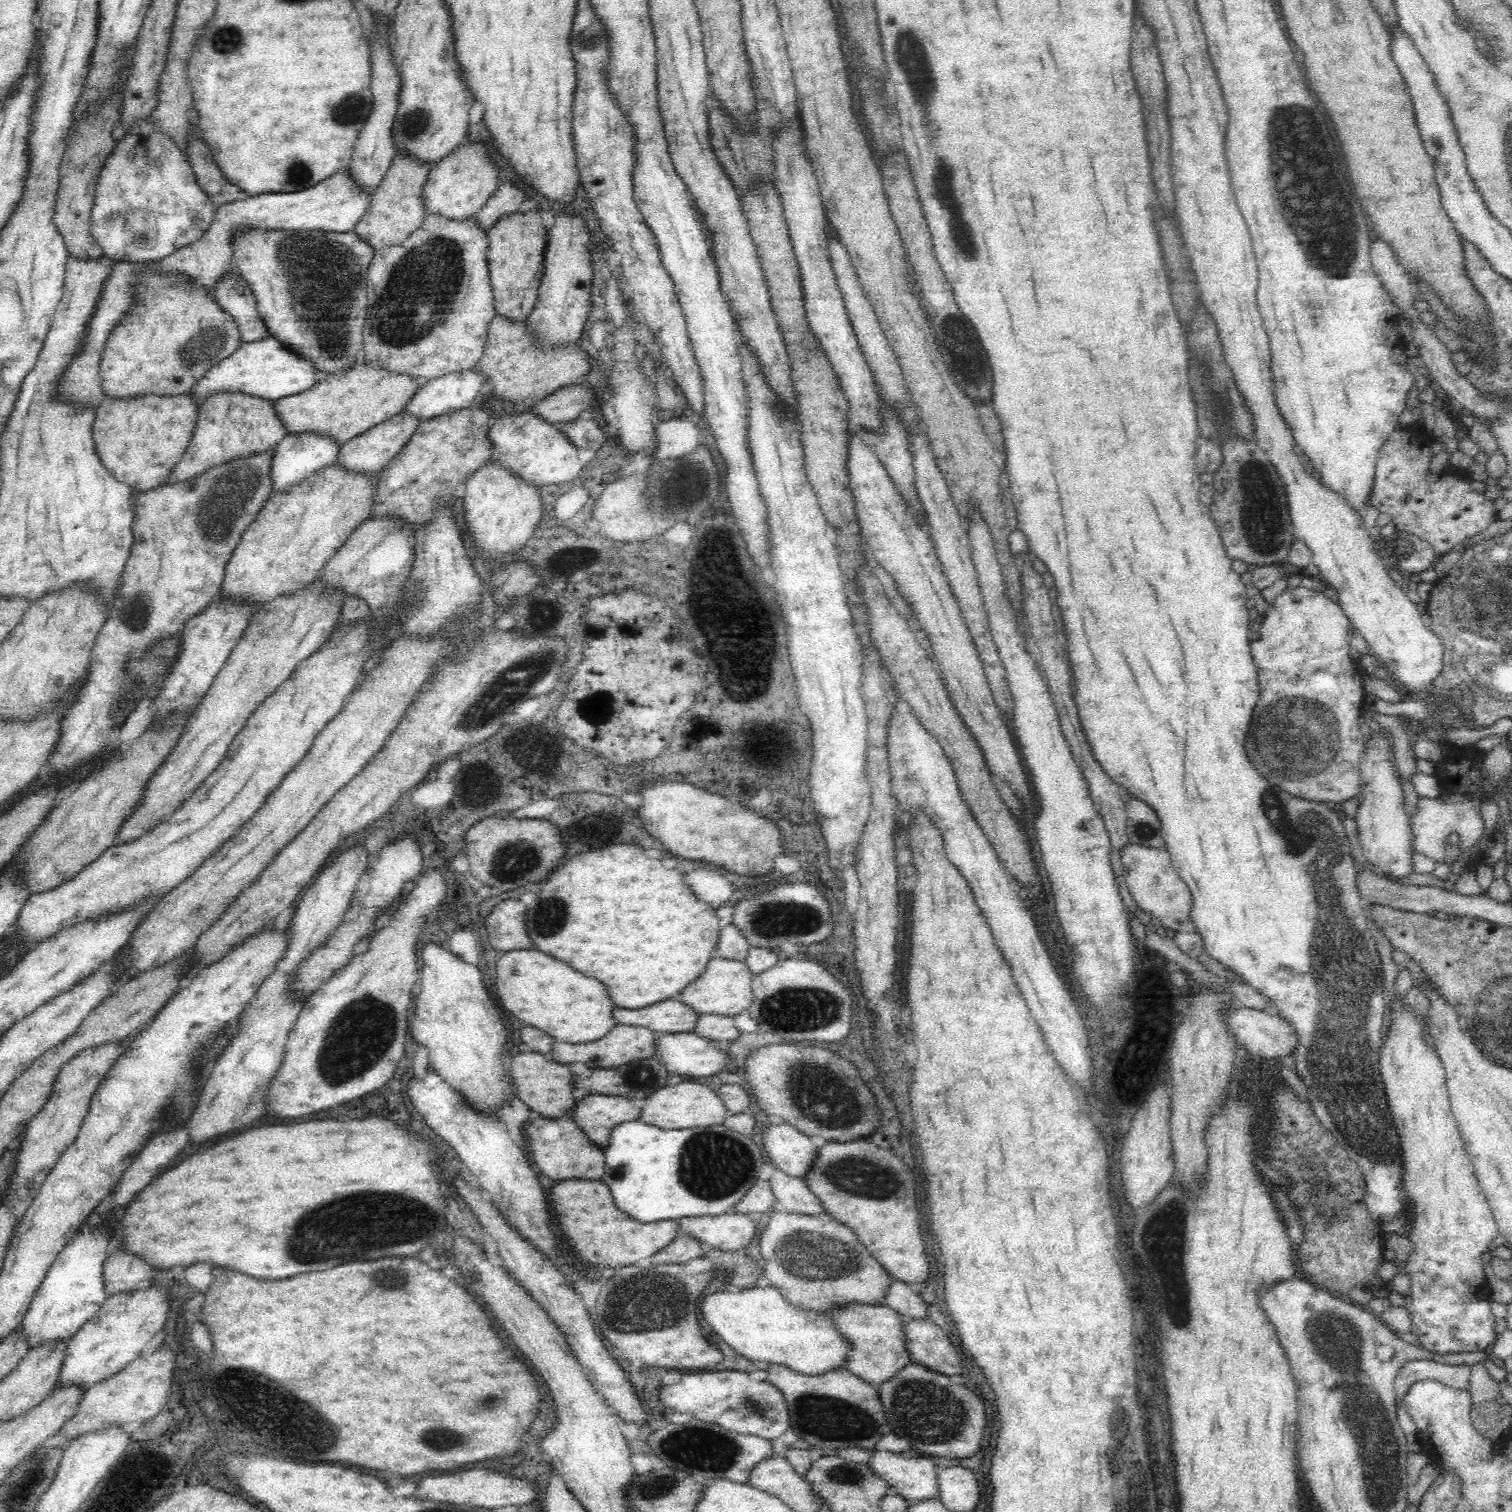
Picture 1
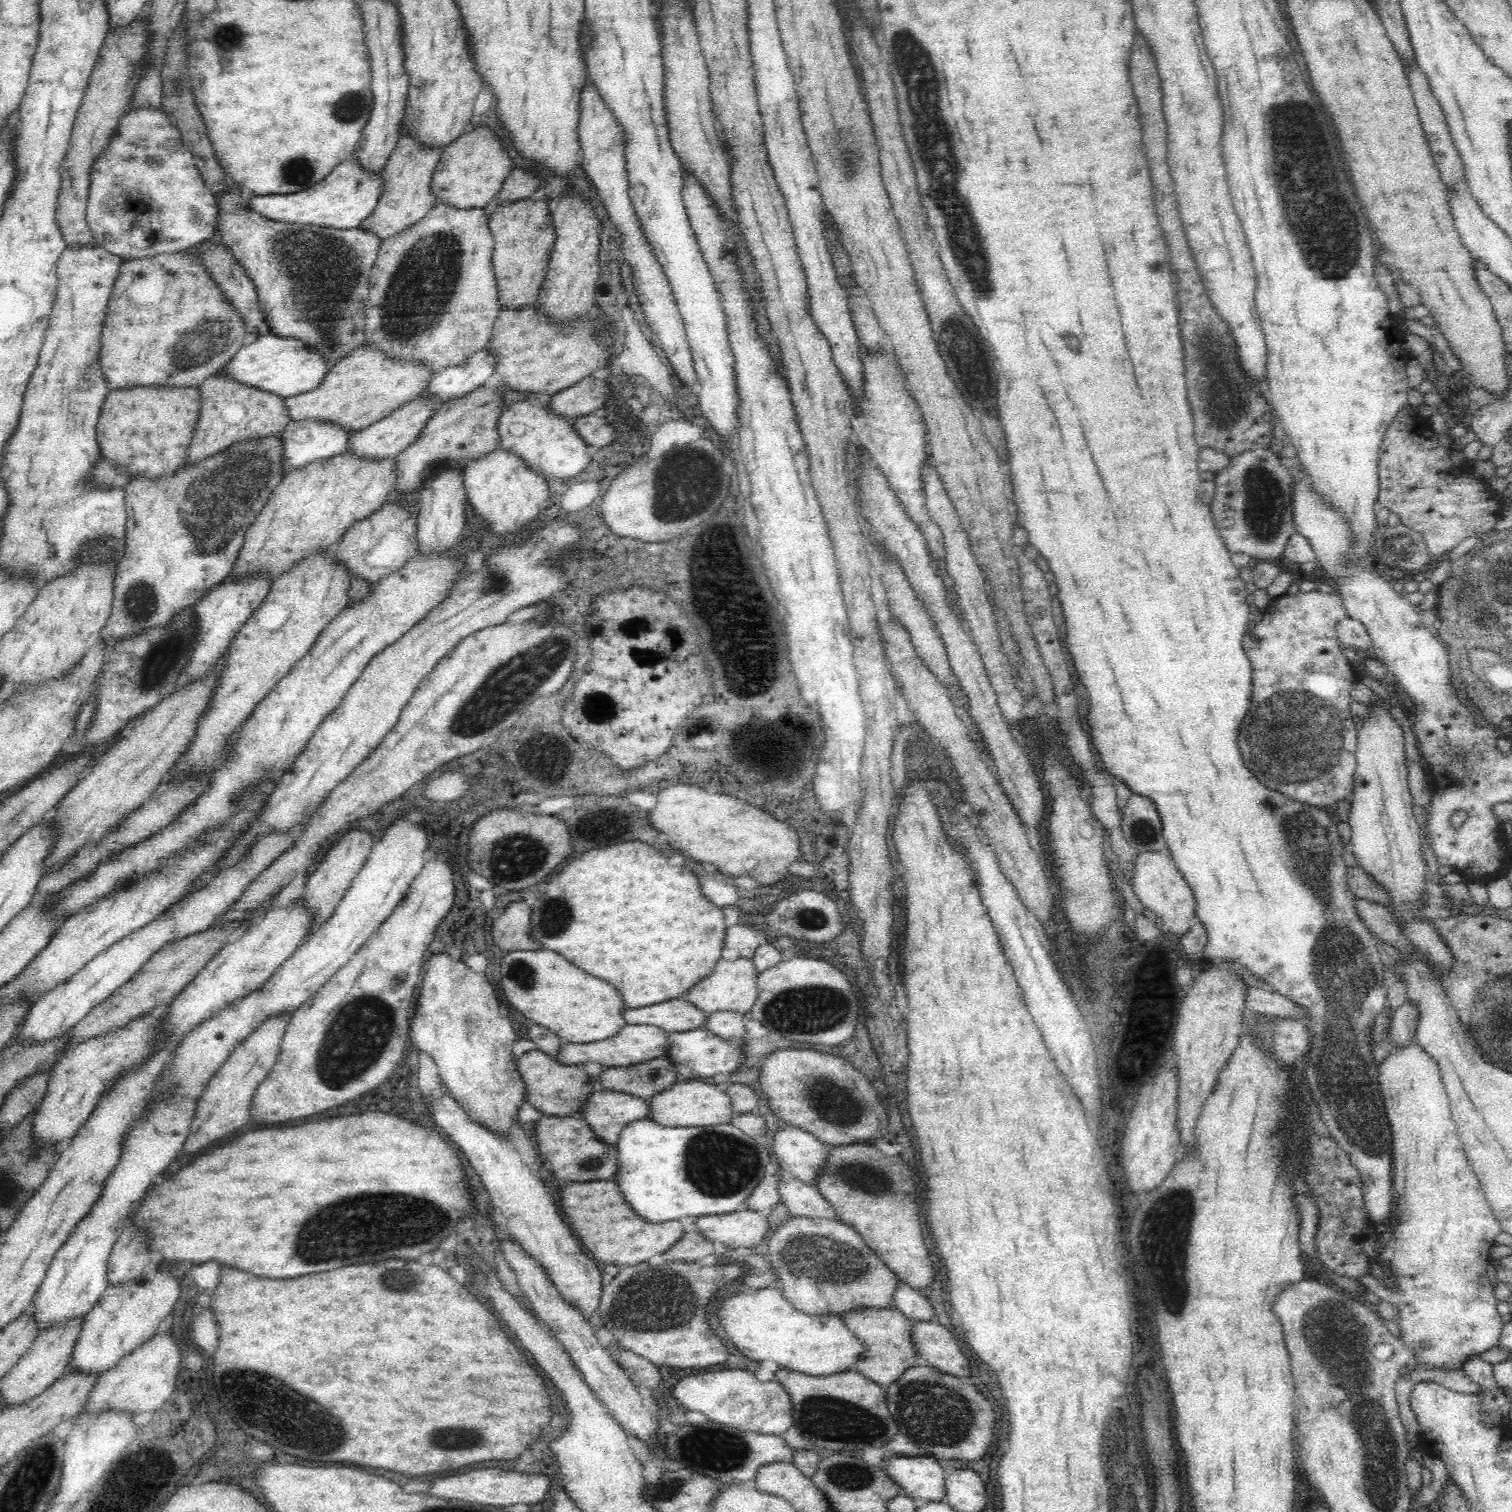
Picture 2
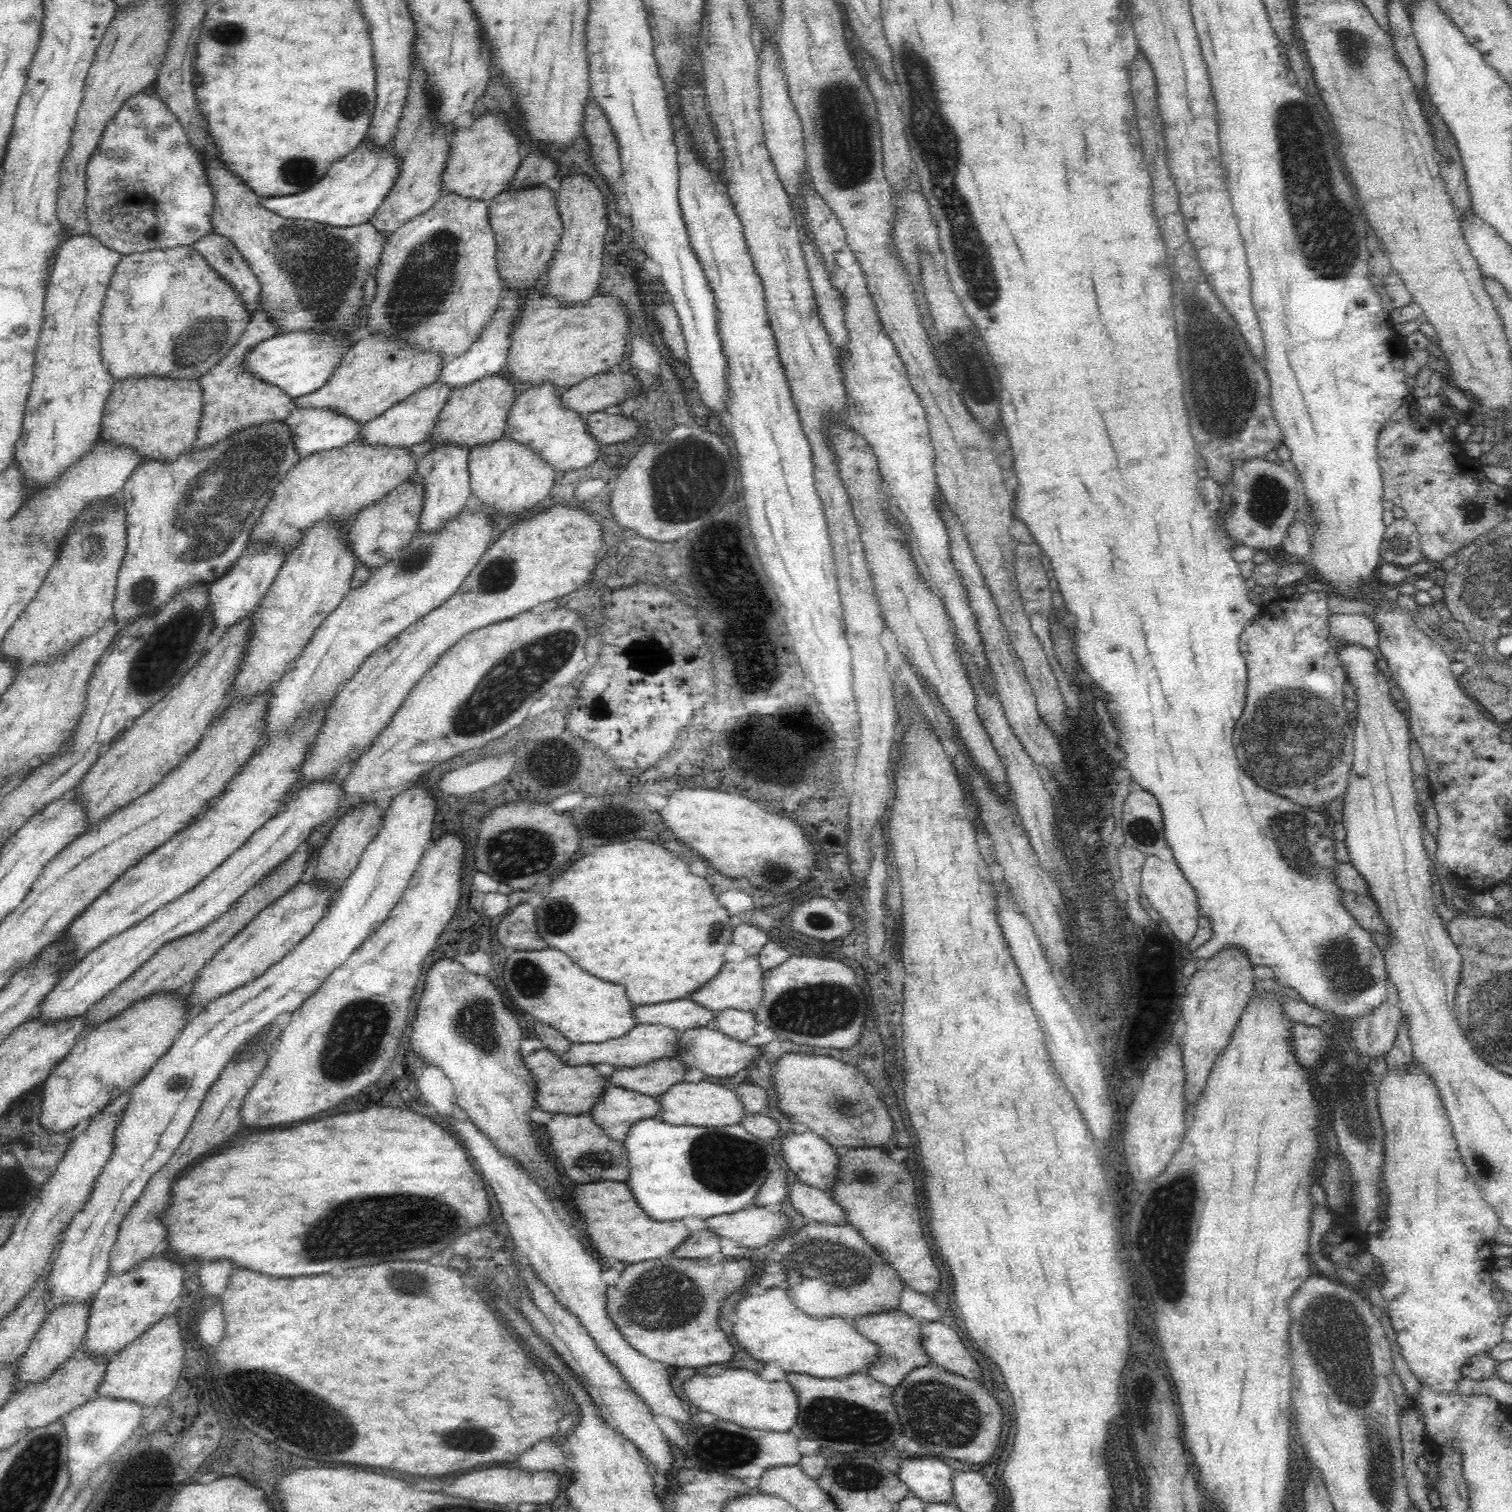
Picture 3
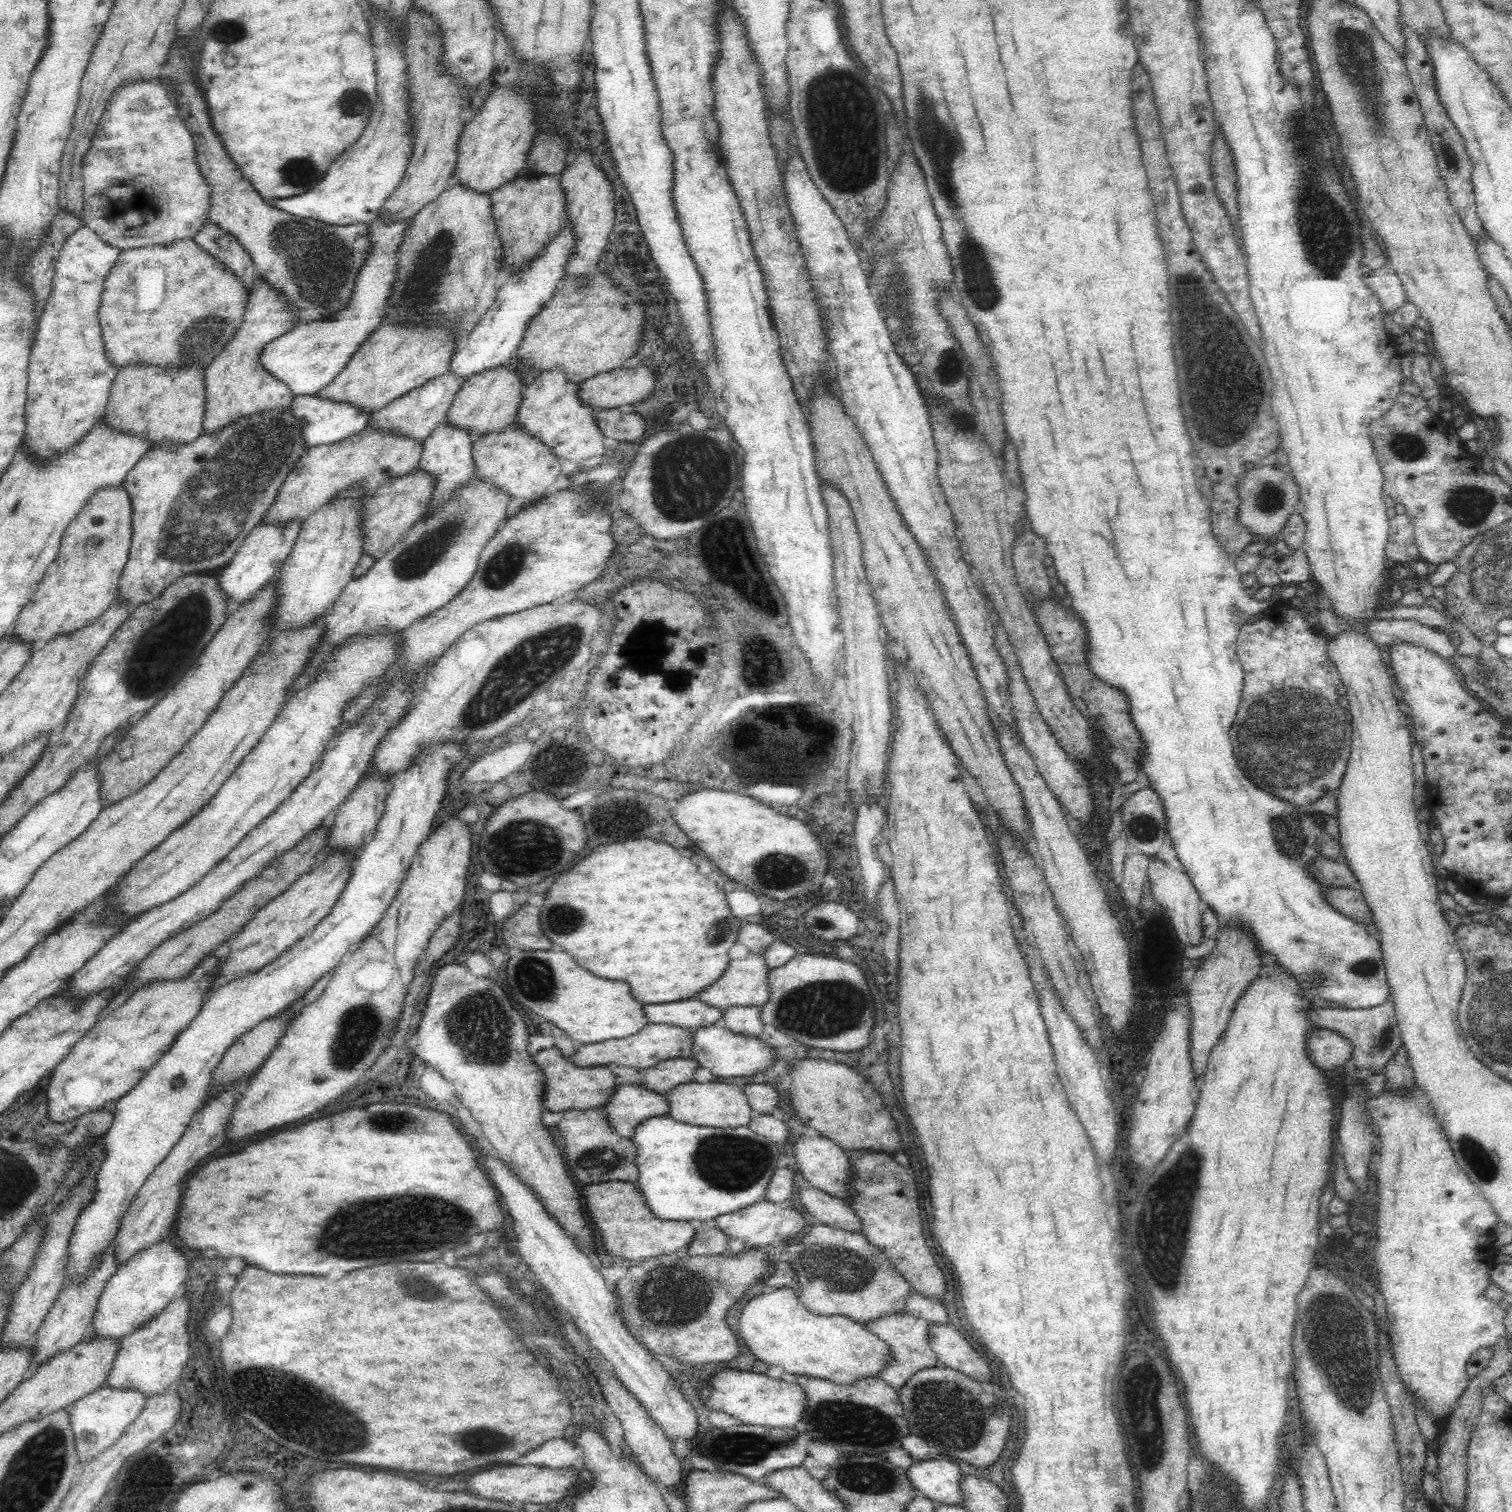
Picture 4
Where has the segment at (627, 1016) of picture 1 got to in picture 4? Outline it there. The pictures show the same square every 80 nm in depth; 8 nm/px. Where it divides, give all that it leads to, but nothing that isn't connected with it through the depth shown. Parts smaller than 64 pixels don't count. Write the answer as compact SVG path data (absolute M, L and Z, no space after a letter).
M697 998L662 1004L646 1004L642 1013L650 1024L669 1024L685 1029L713 1025L722 1018L723 1009L712 1007Z

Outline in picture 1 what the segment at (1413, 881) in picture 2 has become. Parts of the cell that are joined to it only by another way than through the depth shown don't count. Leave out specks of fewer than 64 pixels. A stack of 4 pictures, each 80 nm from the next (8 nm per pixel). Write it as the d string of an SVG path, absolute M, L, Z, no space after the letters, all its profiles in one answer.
M1375 734L1371 747L1365 748L1361 762L1361 782L1362 790L1358 797L1360 799L1360 808L1358 808L1355 821L1357 824L1358 838L1366 857L1366 862L1370 869L1376 874L1394 876L1394 878L1403 878L1412 873L1412 831L1410 831L1410 821L1408 821L1408 811L1404 808L1404 793L1402 786L1396 776L1396 763L1394 763L1394 751L1392 743L1384 741Z

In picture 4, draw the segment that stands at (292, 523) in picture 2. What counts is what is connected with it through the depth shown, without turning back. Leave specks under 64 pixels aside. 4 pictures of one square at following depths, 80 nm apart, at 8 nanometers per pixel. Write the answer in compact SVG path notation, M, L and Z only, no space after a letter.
M365 428L359 434L354 434L354 436L344 439L342 442L313 446L306 451L303 457L299 458L299 461L295 464L295 469L286 476L286 480L282 482L282 486L278 490L275 502L268 508L260 523L289 525L298 521L301 526L311 514L320 510L320 507L328 506L330 502L342 498L342 495L348 494L350 489L356 489L360 492L357 498L361 498L361 500L365 498L365 501L370 500L370 498L374 498L374 492L378 490L382 483L403 477L416 469L422 450L423 443L414 439L397 438L393 434L385 434L374 428Z

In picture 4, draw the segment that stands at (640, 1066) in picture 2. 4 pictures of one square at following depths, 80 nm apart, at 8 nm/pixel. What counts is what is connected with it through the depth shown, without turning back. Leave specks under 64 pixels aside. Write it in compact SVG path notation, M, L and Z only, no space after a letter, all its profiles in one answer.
M690 1058L660 1060L656 1066L640 1069L640 1074L632 1085L640 1085L648 1090L666 1094L674 1086L692 1081L694 1071L698 1067L696 1061Z

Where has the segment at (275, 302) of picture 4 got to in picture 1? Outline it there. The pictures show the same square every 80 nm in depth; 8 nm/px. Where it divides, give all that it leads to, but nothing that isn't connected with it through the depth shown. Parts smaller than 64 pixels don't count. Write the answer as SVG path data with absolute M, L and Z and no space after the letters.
M216 394L208 402L199 406L198 418L190 444L187 446L184 456L176 463L172 472L162 485L173 485L188 479L199 477L212 467L224 463L246 458L254 453L265 453L276 448L277 444L286 435L282 422L274 414L274 401L262 398L253 398L246 394Z

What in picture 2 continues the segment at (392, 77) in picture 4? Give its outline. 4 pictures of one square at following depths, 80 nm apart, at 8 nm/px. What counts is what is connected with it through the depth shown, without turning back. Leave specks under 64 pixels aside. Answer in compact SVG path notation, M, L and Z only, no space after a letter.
M356 161L342 162L335 166L326 178L306 190L292 194L254 195L244 205L246 209L252 209L258 215L274 222L348 230L360 226L360 222L368 218L368 214L372 214L380 198L380 188L382 188L380 175L362 169L362 165Z

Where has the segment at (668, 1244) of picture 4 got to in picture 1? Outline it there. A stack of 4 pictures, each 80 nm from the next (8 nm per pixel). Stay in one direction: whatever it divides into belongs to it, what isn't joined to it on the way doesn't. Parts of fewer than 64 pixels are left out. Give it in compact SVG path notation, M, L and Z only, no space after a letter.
M564 1179L552 1182L550 1188L550 1213L558 1220L560 1242L566 1242L568 1256L573 1262L587 1266L617 1268L648 1258L668 1246L679 1235L678 1223L663 1220L644 1224L626 1217L616 1209L610 1189L602 1181Z

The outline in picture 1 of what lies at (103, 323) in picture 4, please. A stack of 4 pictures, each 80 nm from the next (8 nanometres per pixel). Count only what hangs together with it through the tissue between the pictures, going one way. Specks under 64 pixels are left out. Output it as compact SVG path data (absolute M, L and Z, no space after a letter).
M144 273L135 280L135 305L129 310L127 317L123 318L120 326L117 326L108 336L104 352L102 353L102 361L100 362L101 388L108 398L118 400L130 398L144 398L144 396L158 396L160 398L172 398L172 396L180 396L188 393L199 381L204 374L211 370L211 367L218 362L224 361L229 354L236 352L236 348L241 345L240 331L238 325L232 321L232 317L228 313L220 310L220 305L216 303L215 297L192 285L190 281L186 281L184 277L178 277L176 273Z

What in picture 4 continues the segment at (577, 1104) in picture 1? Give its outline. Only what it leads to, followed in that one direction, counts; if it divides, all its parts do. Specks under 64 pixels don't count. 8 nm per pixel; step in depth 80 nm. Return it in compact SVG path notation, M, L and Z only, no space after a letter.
M622 1083L602 1104L610 1127L622 1138L631 1137L636 1126L648 1118L665 1116L668 1099L665 1094L648 1090L640 1085Z

